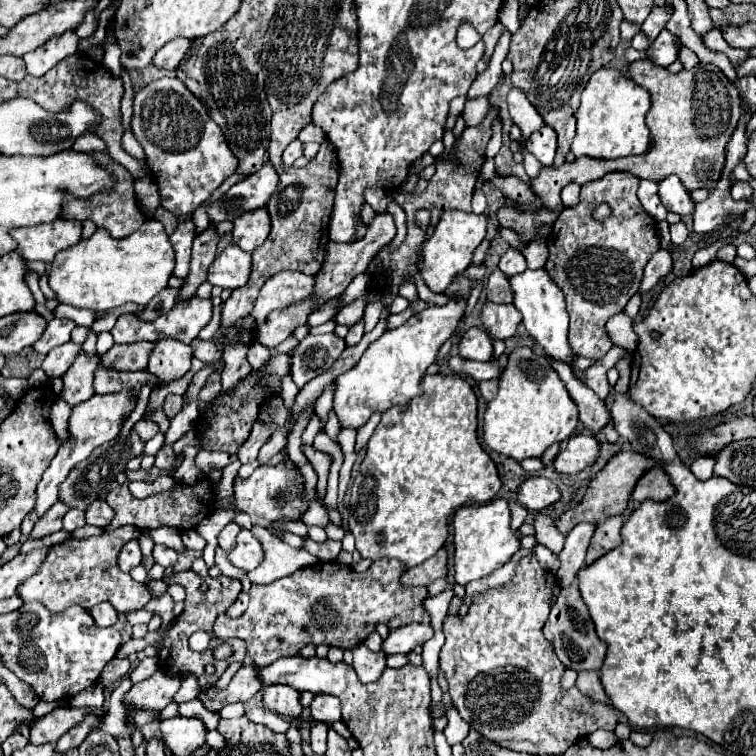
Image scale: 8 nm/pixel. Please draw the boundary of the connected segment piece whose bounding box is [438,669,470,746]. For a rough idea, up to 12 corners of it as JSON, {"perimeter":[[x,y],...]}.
{"perimeter":[[440,669],[438,682],[443,692],[448,724],[444,734],[448,744],[462,742],[470,726],[452,706],[448,685]]}

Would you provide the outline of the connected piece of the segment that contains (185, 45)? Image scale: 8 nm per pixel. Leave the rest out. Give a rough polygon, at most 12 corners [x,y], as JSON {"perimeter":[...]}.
{"perimeter":[[188,38],[162,46],[152,64],[160,70],[174,70],[186,50]]}

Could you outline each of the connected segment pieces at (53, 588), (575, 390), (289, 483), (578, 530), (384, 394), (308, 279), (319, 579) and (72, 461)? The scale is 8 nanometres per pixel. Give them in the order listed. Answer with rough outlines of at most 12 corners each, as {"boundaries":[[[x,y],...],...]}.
{"boundaries":[[[120,526],[52,546],[18,586],[50,612],[106,600],[140,610],[146,586],[116,564],[140,534]],[[546,358],[578,406],[580,422],[592,434],[610,420],[604,402],[566,362]],[[296,464],[258,466],[234,480],[236,506],[252,524],[298,520]],[[576,524],[566,536],[556,572],[562,588],[584,566],[594,524]],[[464,300],[428,306],[336,378],[340,428],[408,408]],[[284,270],[270,276],[250,312],[256,326],[270,312],[312,300],[326,302],[316,296],[312,276]],[[388,558],[252,584],[212,634],[258,668],[306,644],[352,650],[378,622],[430,624]],[[132,390],[72,406],[68,440],[36,488],[36,516],[58,502],[58,484],[116,438]]]}

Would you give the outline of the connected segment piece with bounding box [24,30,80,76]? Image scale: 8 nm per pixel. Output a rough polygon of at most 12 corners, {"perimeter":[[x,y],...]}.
{"perimeter":[[74,30],[52,36],[24,56],[28,74],[46,74],[76,52]]}

